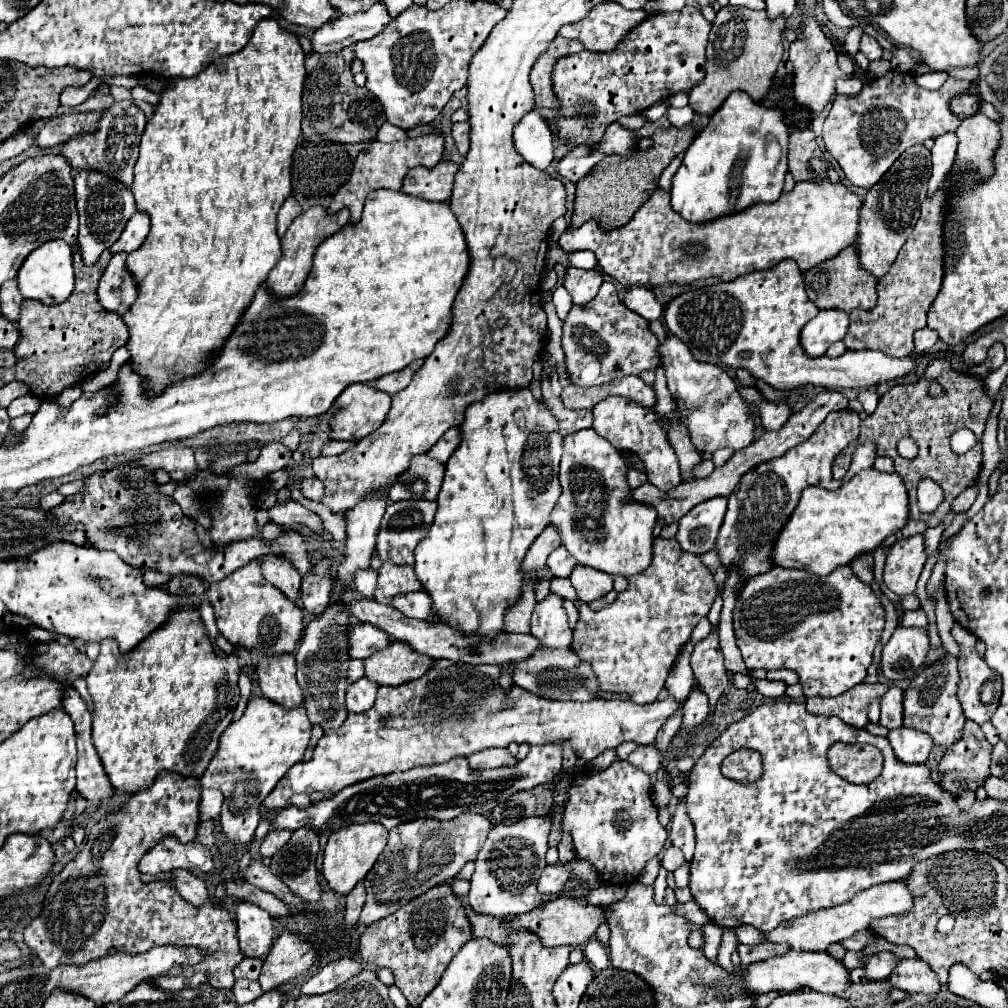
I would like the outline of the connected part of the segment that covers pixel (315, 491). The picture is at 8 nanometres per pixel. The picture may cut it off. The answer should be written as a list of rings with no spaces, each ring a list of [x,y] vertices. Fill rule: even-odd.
[[[310,477],[310,479],[302,479],[302,495],[306,499],[312,499],[312,501],[320,501],[322,495],[324,495],[324,485],[320,483],[320,479],[316,477]]]

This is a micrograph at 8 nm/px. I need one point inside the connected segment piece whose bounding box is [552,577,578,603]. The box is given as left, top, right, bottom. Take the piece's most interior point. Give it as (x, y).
(561, 586)

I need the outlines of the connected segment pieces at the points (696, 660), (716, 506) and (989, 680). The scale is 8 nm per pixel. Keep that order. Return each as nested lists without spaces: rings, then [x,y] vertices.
[[[712,631],[706,639],[694,645],[690,665],[694,671],[694,677],[698,681],[698,687],[708,695],[710,711],[708,715],[714,715],[716,701],[722,695],[722,691],[728,685],[728,673],[724,667],[724,657],[718,645],[718,631]]]
[[[726,497],[708,499],[696,505],[680,519],[676,541],[680,543],[682,551],[704,555],[714,549],[716,535],[726,513],[726,503],[728,503]]]
[[[958,623],[952,627],[952,635],[954,639],[960,643],[960,655],[958,655],[958,669],[960,669],[960,683],[958,683],[958,701],[964,709],[966,719],[982,725],[986,721],[992,719],[998,703],[1000,703],[1000,695],[1002,695],[1002,679],[996,671],[992,671],[984,659],[978,655],[976,651],[976,637],[960,627]]]

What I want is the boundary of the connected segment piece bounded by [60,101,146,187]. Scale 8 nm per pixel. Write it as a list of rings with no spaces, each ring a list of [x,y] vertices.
[[[116,101],[100,119],[100,127],[94,135],[84,133],[68,141],[62,147],[60,155],[64,153],[64,159],[68,159],[72,167],[72,177],[78,175],[80,171],[94,169],[124,183],[124,187],[130,187],[134,179],[134,165],[138,159],[138,147],[140,147],[140,137],[144,133],[144,127],[146,127],[146,117],[132,101]]]

